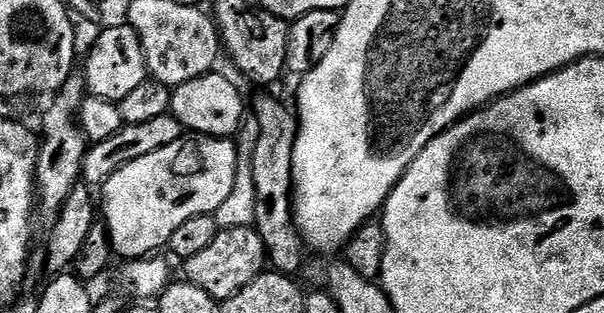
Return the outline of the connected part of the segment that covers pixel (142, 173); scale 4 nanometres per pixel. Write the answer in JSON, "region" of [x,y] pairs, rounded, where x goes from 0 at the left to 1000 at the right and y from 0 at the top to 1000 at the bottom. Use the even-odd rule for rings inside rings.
{"region":[[[306,431],[281,470],[262,470],[262,482],[248,482],[248,495],[189,546],[169,594],[169,706],[187,812],[204,827],[243,824],[270,799],[308,700],[356,684],[387,597],[392,492],[382,447]]]}

